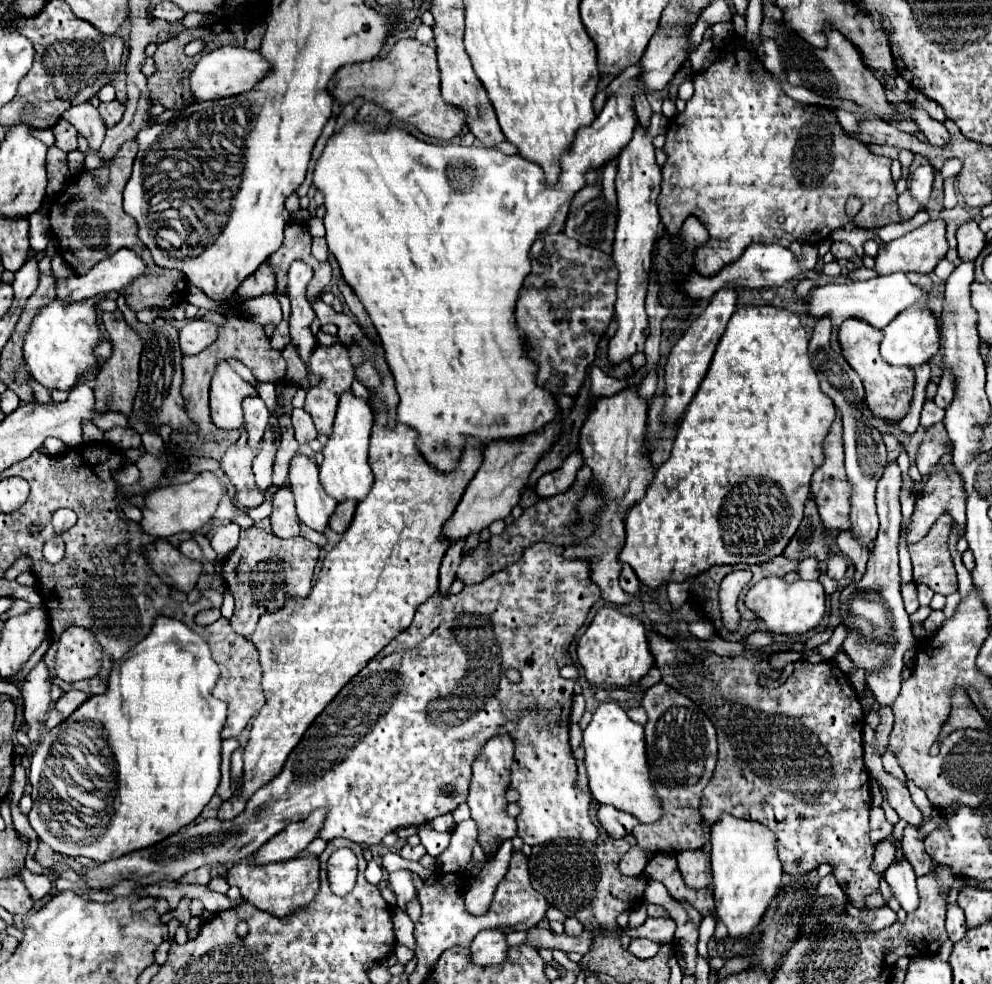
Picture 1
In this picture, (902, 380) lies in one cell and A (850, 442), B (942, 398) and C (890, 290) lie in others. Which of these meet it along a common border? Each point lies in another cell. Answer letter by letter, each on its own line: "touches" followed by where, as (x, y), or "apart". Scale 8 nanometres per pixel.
A: touches (861, 383)
B: apart
C: touches (861, 321)

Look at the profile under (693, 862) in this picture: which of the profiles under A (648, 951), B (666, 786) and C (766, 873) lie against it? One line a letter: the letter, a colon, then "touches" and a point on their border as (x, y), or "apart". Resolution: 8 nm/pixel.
A: apart
B: touches (688, 849)
C: touches (710, 867)

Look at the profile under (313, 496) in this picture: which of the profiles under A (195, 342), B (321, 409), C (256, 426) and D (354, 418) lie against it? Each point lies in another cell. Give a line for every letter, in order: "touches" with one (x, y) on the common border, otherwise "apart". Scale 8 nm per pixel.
A: apart
B: apart
C: apart
D: touches (323, 487)

